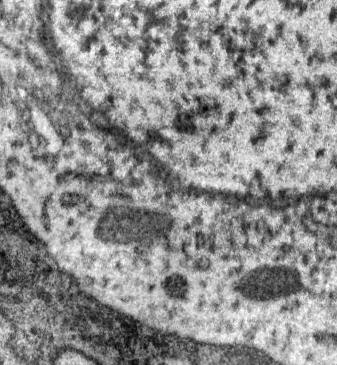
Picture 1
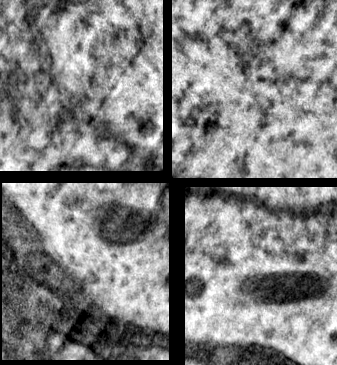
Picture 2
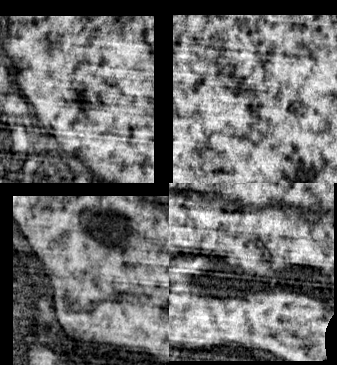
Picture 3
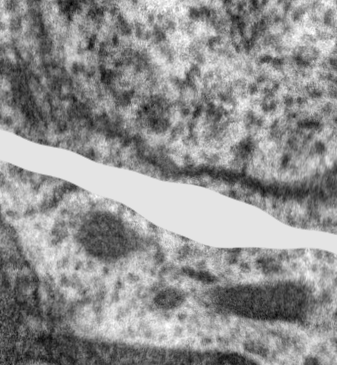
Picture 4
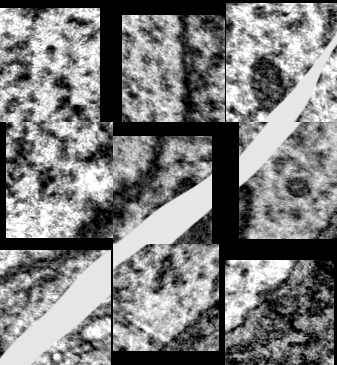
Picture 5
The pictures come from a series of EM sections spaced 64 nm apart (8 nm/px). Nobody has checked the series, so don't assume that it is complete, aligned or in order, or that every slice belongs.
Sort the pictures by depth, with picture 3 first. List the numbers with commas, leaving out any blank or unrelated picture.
3, 4, 2, 1, 5

